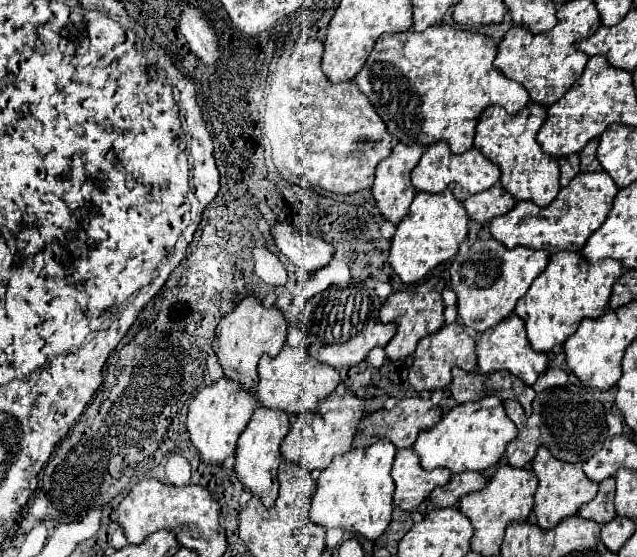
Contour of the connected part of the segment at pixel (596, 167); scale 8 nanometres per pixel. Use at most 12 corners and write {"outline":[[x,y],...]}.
{"outline":[[599,138],[581,150],[581,172],[603,170],[597,160]]}

